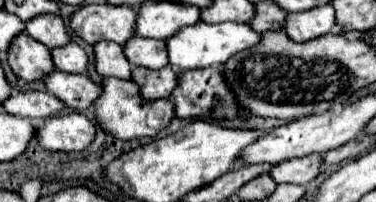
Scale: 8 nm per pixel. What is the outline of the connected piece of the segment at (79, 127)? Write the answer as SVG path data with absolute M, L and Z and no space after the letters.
M60 114L52 116L44 122L44 126L36 132L36 140L46 150L62 150L62 152L82 152L90 146L96 134L96 124L88 120L84 114Z

